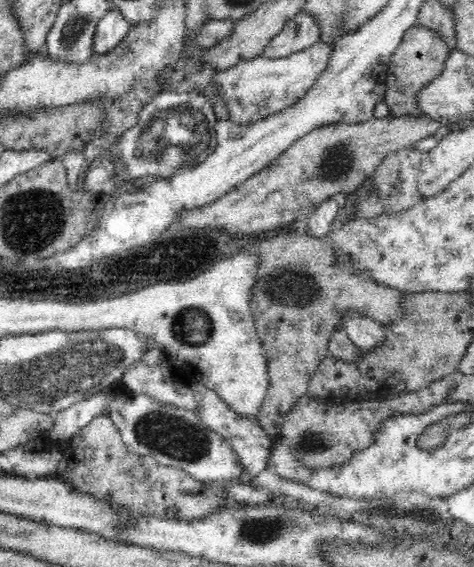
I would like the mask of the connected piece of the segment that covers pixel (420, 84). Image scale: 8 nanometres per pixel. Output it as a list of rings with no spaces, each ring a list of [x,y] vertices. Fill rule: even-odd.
[[[421,25],[410,27],[403,36],[397,50],[389,57],[386,77],[386,96],[384,100],[390,109],[390,117],[403,117],[407,114],[424,115],[417,106],[419,91],[437,79],[450,55],[449,46],[438,33]]]

